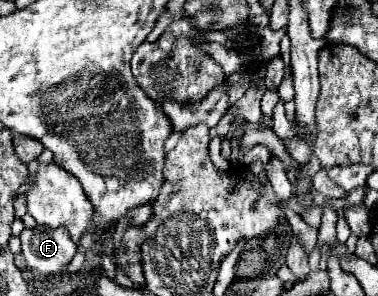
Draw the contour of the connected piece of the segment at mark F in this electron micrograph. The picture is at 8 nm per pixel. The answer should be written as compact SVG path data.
M35 226L31 230L25 228L19 238L27 266L41 274L63 272L77 252L77 244L63 226Z

